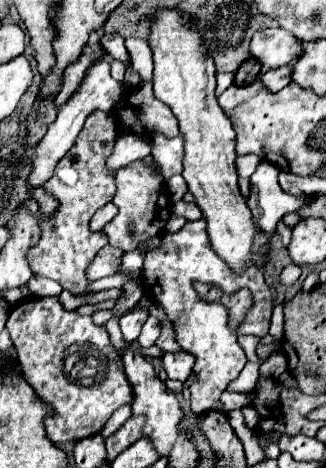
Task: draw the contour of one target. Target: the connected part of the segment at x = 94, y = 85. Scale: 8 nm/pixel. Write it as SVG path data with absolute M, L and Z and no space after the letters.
M98 60L90 70L88 76L84 78L84 84L80 84L78 92L68 100L64 108L58 112L58 118L48 126L46 136L40 140L36 156L34 156L34 170L30 174L28 180L28 188L36 188L42 186L44 180L48 180L48 176L52 176L52 168L56 164L56 160L60 160L66 152L73 146L86 118L94 112L94 110L102 110L105 112L112 112L114 104L122 98L124 94L124 84L112 80L110 76L110 60Z

